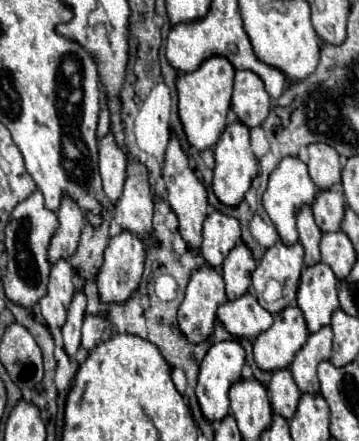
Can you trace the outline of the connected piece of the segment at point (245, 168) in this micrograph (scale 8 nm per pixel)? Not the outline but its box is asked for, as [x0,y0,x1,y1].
[212,122,260,208]

